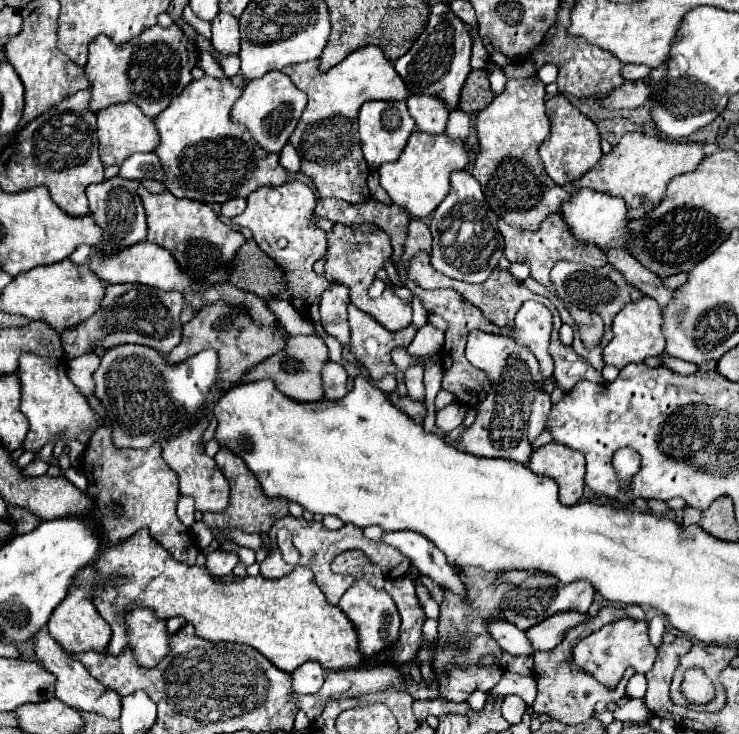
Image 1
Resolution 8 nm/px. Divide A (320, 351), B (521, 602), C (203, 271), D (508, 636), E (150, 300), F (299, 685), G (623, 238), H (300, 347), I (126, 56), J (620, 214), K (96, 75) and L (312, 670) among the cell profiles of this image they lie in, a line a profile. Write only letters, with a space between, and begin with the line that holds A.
A H
B
C
D
E
F L
G J
I K

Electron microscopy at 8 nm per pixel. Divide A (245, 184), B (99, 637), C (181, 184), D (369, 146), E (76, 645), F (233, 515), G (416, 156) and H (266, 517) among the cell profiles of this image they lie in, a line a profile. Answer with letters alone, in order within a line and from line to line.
A C
B E
D
F H
G

